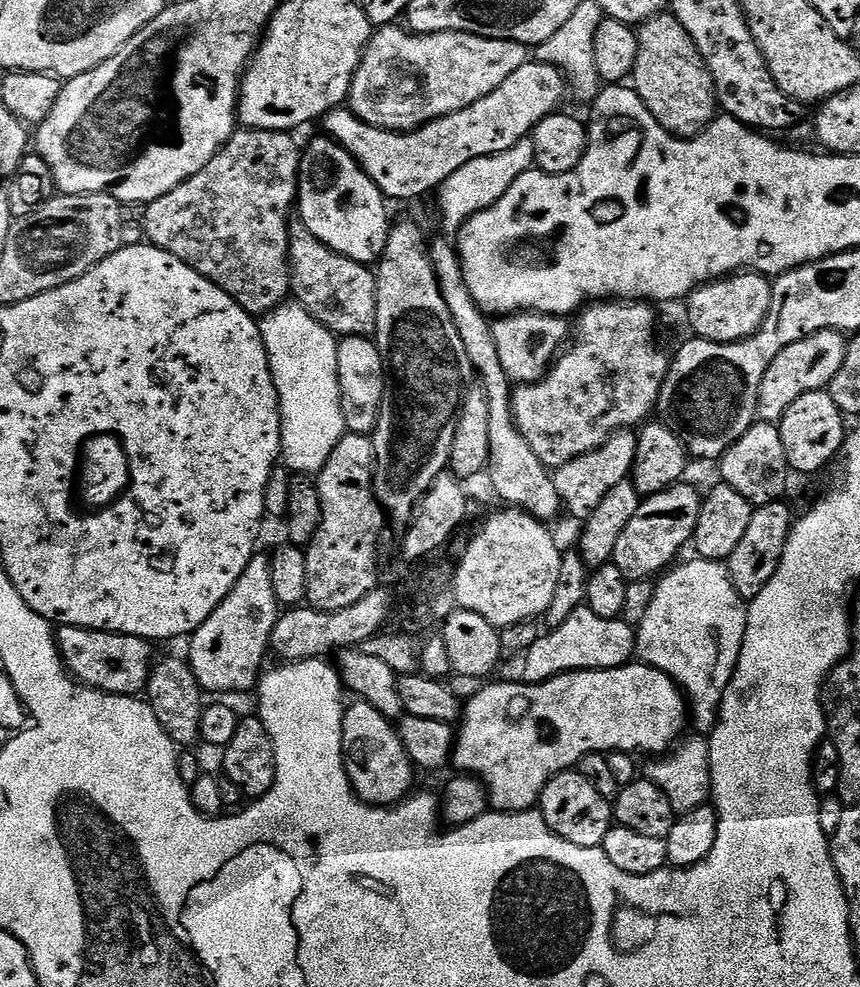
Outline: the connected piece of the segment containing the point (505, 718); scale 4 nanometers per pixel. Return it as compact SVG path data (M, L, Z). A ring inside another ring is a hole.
M629 662L621 668L564 672L540 684L519 683L485 683L484 688L463 705L462 719L456 732L456 747L452 750L451 763L454 768L456 764L455 771L479 776L488 791L489 805L498 812L535 809L548 781L575 769L586 754L664 754L680 740L684 724L686 728L686 697L680 691L680 685L662 670L643 662Z

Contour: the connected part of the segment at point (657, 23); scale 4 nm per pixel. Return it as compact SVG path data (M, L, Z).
M671 11L659 12L639 25L638 58L630 77L631 87L642 98L646 110L672 136L698 136L718 115L716 87L704 59L698 54L690 34Z

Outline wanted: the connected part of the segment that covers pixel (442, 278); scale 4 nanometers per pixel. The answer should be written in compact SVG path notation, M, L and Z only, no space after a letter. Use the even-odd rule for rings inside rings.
M433 243L430 248L432 263L436 266L436 279L440 281L442 298L446 298L446 306L450 310L450 318L454 318L454 326L458 326L458 335L462 338L462 346L466 346L466 358L470 358L472 371L479 387L484 389L486 402L490 410L490 458L486 469L486 477L492 488L504 499L505 505L528 512L541 522L552 522L562 505L558 498L558 490L554 490L552 472L530 450L530 444L516 425L512 413L512 393L514 385L506 378L506 370L502 370L502 362L498 358L498 349L494 346L492 320L478 307L464 281L460 270L457 253L448 244Z

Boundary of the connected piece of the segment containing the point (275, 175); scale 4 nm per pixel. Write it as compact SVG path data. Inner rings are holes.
M257 128L237 130L217 150L214 158L210 158L210 162L206 162L206 166L202 166L202 170L198 170L198 174L186 178L186 182L174 186L174 190L170 190L170 194L162 194L162 198L150 201L143 209L143 239L147 243L153 244L155 248L166 250L166 254L174 254L174 258L186 262L186 266L190 266L198 274L202 274L210 282L214 282L214 286L218 286L226 294L230 294L230 298L234 298L234 302L238 302L238 306L242 306L247 312L251 312L257 318L263 316L266 312L273 312L279 304L285 303L289 299L292 290L292 271L288 261L288 226L290 223L288 211L291 208L293 211L294 205L298 200L300 157L302 155L301 145L296 145L296 140L292 136L295 135L291 131L271 132L270 130L258 130Z

